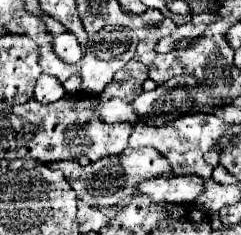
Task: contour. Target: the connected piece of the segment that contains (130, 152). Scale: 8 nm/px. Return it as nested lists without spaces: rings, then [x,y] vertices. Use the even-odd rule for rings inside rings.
[[[126,148],[122,154],[116,154],[116,156],[108,156],[108,158],[102,158],[98,160],[96,164],[92,166],[80,166],[78,162],[52,162],[48,164],[50,168],[60,168],[64,172],[64,178],[70,182],[72,190],[76,190],[76,196],[80,200],[84,200],[86,204],[92,204],[92,206],[112,206],[114,200],[124,200],[128,196],[134,196],[136,194],[136,186],[142,182],[142,180],[148,180],[148,178],[158,178],[158,176],[164,176],[164,178],[172,178],[172,174],[168,172],[170,170],[170,164],[166,158],[160,156],[160,152],[156,152],[154,148]]]

